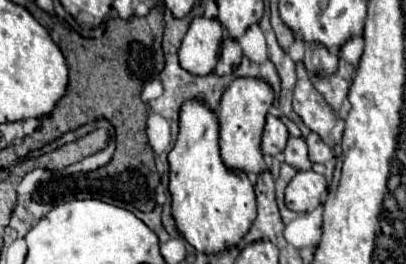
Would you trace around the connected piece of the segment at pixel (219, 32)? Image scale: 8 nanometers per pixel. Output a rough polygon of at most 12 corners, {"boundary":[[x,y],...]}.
{"boundary":[[195,17],[179,63],[191,75],[211,75],[225,29]]}

